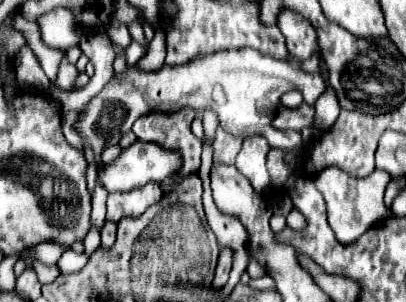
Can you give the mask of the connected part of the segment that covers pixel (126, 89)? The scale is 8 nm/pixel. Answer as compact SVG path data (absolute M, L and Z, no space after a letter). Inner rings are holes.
M254 49L200 55L188 63L174 67L164 65L152 73L140 71L138 67L126 67L122 75L114 75L108 85L86 105L84 115L80 115L74 127L80 137L88 139L98 163L106 145L118 145L120 137L132 129L134 121L152 111L178 113L188 107L194 111L206 105L218 115L218 123L226 133L234 137L248 137L258 131L258 111L264 115L274 115L280 97L290 89L298 89L304 103L312 107L312 103L326 91L326 81L320 73L304 73L290 59L274 59Z

